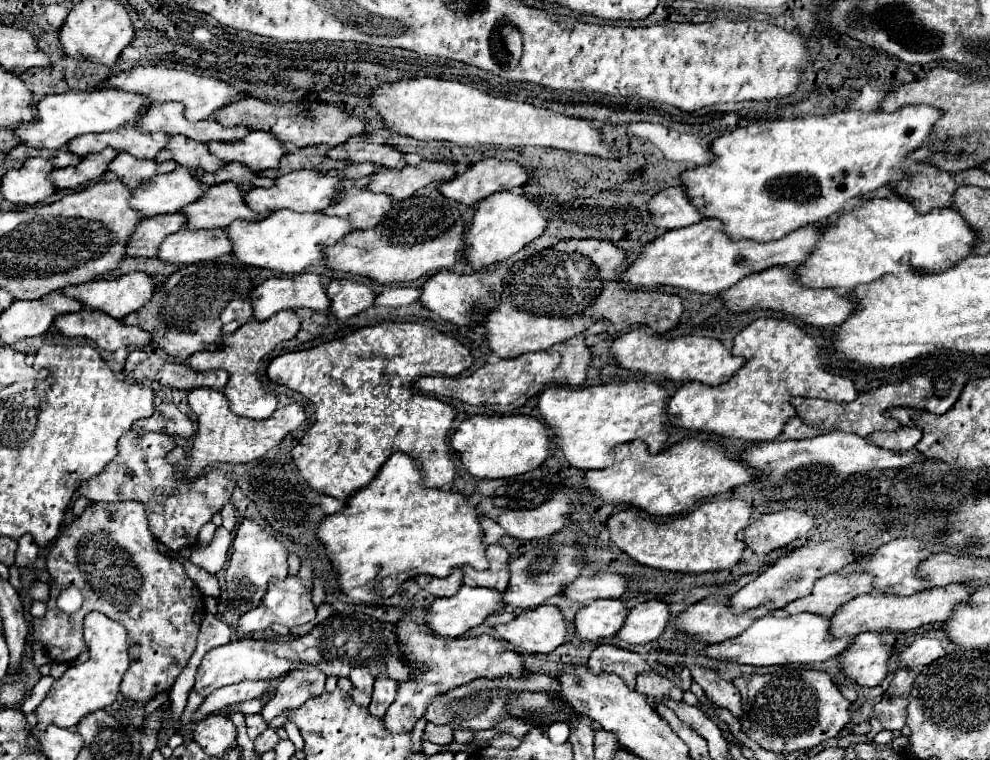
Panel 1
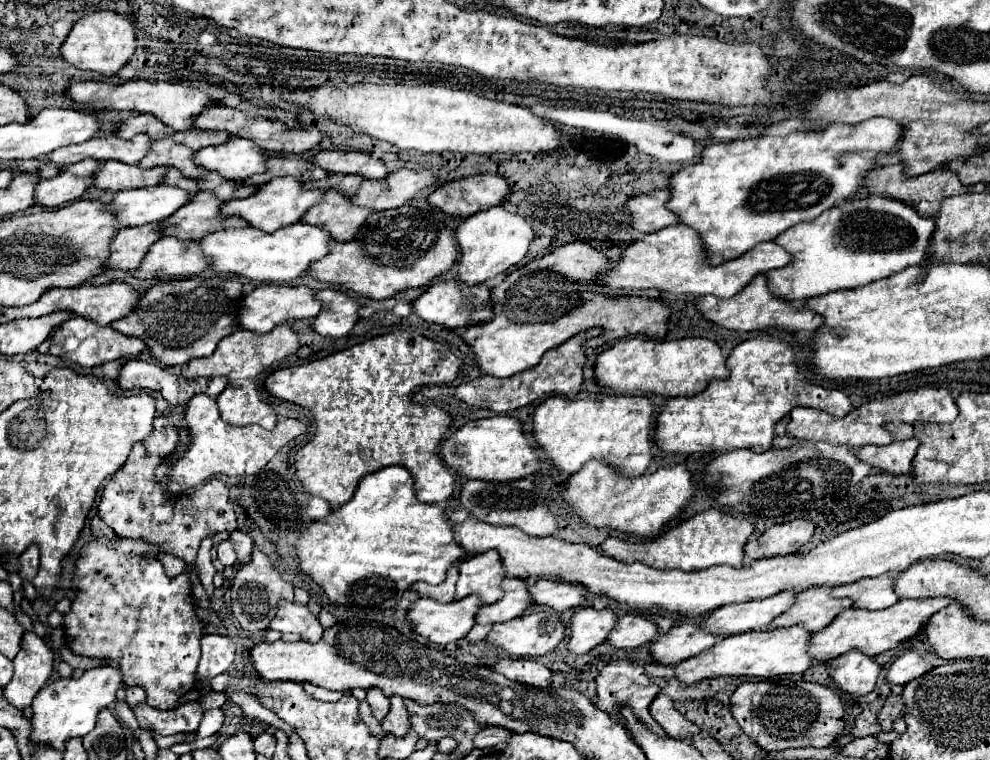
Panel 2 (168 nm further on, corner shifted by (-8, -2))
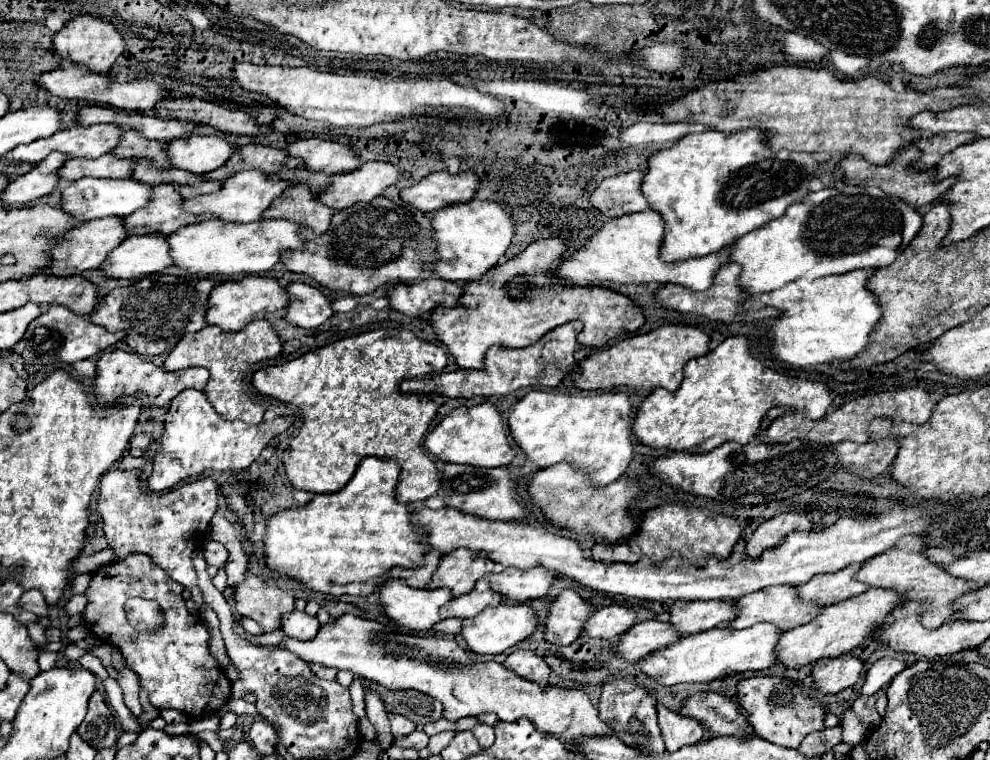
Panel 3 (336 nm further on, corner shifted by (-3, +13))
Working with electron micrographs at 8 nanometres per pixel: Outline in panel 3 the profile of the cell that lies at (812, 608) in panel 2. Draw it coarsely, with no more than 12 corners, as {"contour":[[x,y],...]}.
{"contour":[[792,585],[736,601],[732,629],[766,621],[780,631],[812,621],[820,609],[798,601]]}

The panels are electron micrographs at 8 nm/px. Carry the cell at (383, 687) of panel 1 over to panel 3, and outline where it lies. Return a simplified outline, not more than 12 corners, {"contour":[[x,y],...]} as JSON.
{"contour":[[388,715],[394,737],[406,737],[416,725],[402,715]]}

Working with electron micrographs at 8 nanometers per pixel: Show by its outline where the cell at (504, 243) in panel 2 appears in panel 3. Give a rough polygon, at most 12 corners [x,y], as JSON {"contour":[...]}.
{"contour":[[492,201],[432,217],[434,273],[480,281],[506,253],[514,221]]}

